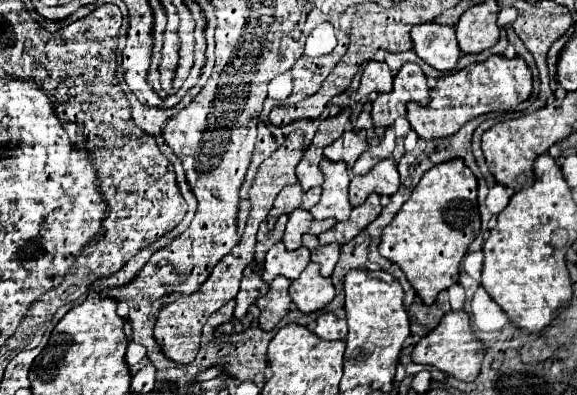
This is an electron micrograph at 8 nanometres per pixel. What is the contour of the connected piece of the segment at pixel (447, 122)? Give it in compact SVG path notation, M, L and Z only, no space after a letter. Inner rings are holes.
M490 55L482 63L472 63L460 71L448 73L438 79L438 85L430 91L430 105L416 107L416 103L406 105L406 117L410 127L418 133L420 139L438 139L454 135L466 121L490 113L490 111L508 111L518 103L526 101L532 93L532 73L522 57L506 59L502 55Z

